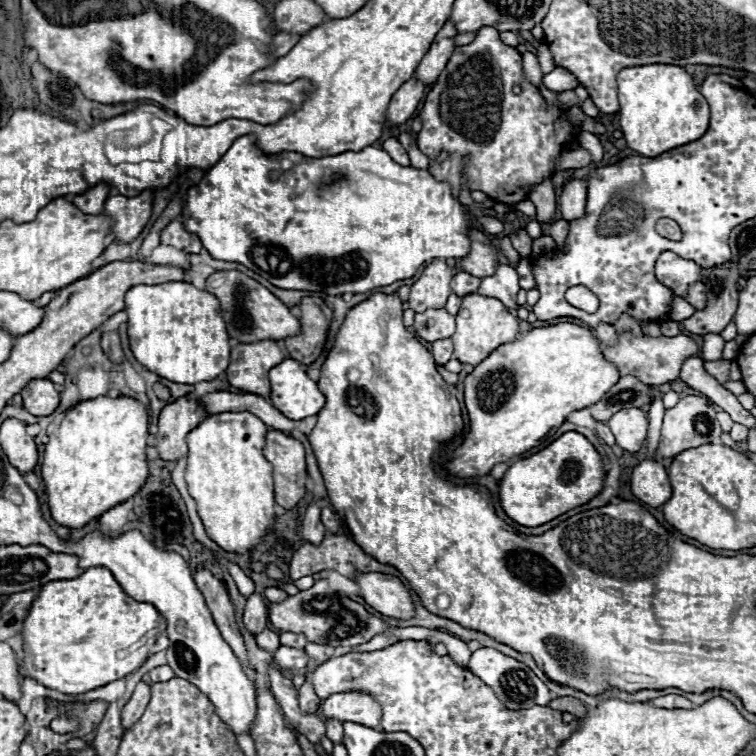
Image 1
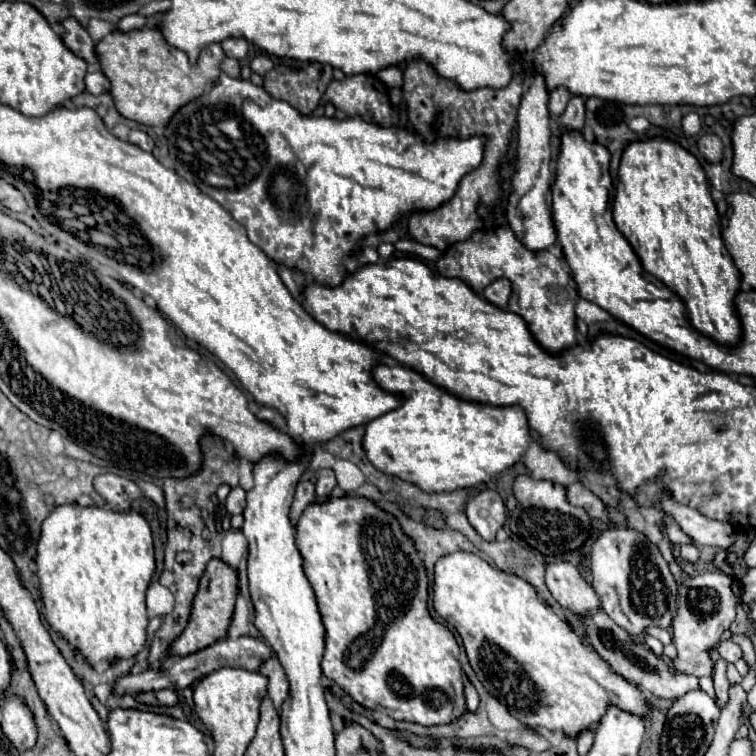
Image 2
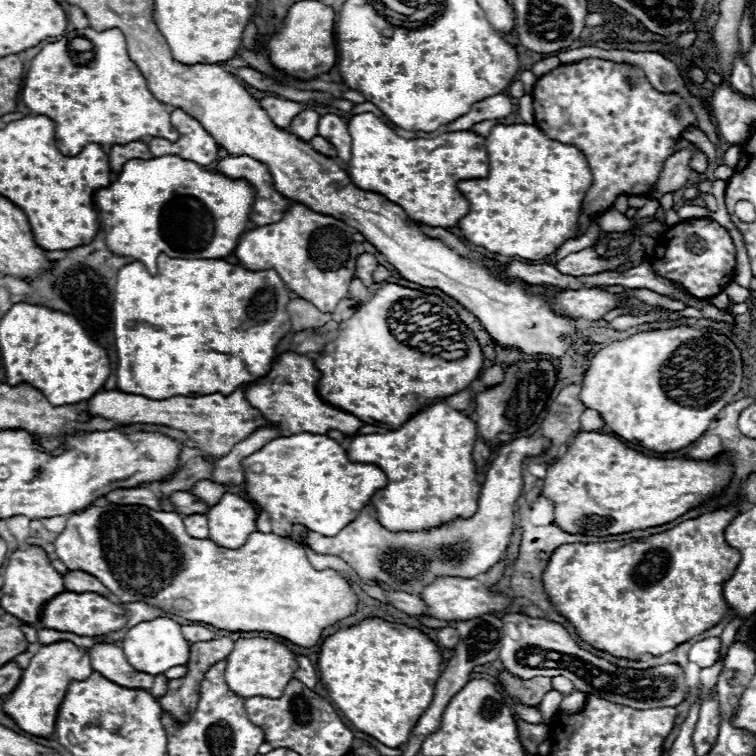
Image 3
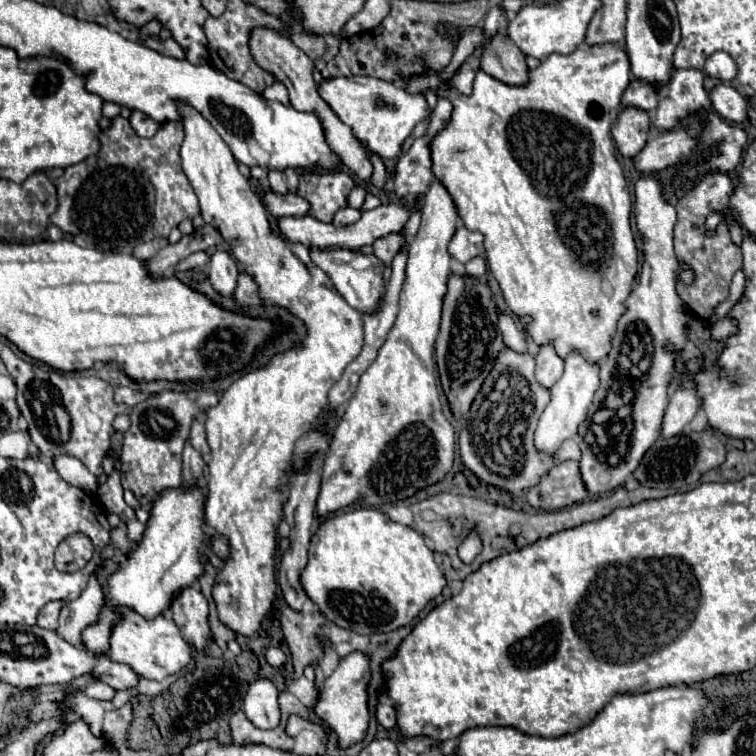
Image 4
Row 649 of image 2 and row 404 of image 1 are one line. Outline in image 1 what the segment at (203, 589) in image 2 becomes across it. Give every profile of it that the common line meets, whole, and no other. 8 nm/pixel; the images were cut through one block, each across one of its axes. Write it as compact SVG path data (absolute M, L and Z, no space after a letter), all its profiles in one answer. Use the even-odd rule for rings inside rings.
M186 396L168 404L160 412L158 434L156 434L156 450L162 460L178 460L188 454L186 434L194 430L204 418L206 410L200 400Z

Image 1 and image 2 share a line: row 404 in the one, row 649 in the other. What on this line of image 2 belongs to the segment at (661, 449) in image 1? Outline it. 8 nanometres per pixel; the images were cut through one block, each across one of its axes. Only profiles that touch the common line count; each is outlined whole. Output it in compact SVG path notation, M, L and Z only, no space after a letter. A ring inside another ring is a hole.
M704 572L692 578L686 578L680 584L678 596L678 612L672 620L674 628L674 646L676 658L672 666L676 672L690 674L696 678L712 676L712 658L710 652L720 642L722 634L730 628L736 618L736 608L740 604L740 582L724 572Z

